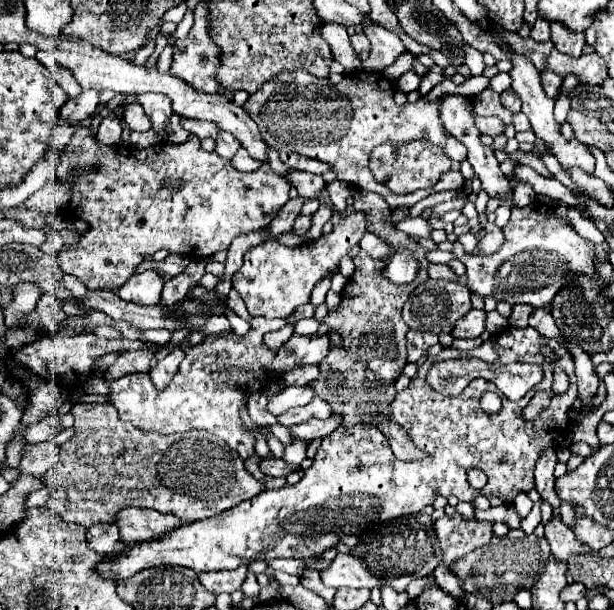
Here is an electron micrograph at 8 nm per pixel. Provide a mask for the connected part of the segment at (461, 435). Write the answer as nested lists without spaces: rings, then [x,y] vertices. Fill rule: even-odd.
[[[513,326],[497,334],[495,340],[487,340],[479,348],[471,350],[471,356],[489,364],[535,362],[545,366],[545,376],[519,402],[507,400],[493,382],[483,378],[473,380],[467,390],[457,396],[457,400],[451,400],[443,398],[427,386],[425,374],[431,368],[431,358],[427,358],[411,384],[399,392],[391,404],[395,422],[411,434],[415,446],[427,452],[423,460],[417,460],[415,464],[397,460],[387,436],[383,436],[375,426],[339,426],[335,432],[323,438],[313,466],[305,470],[303,478],[295,486],[265,490],[259,496],[237,504],[227,512],[221,512],[219,516],[211,516],[195,524],[185,524],[183,528],[167,532],[167,536],[159,536],[159,540],[149,540],[147,544],[133,544],[131,552],[105,558],[97,566],[97,572],[115,582],[121,582],[141,570],[155,566],[185,566],[201,574],[213,570],[235,570],[241,564],[263,558],[305,560],[325,552],[327,548],[333,548],[339,542],[339,534],[359,534],[369,524],[421,512],[425,506],[433,504],[437,496],[457,496],[459,500],[471,502],[479,494],[491,494],[511,504],[511,500],[521,490],[529,492],[535,486],[533,468],[541,456],[541,450],[555,448],[571,426],[569,408],[577,398],[573,360],[557,340],[545,338],[533,328],[521,330]],[[545,344],[555,352],[555,356],[559,356],[557,364],[565,368],[571,386],[567,394],[553,394],[549,406],[543,408],[539,418],[525,420],[521,410],[539,390],[551,390],[553,384],[553,366],[545,362],[541,352]],[[489,390],[497,392],[503,400],[503,406],[497,414],[487,414],[479,404],[481,396]],[[467,468],[481,468],[487,474],[489,480],[483,490],[469,486]]]

